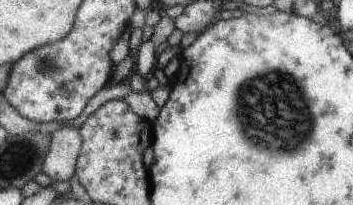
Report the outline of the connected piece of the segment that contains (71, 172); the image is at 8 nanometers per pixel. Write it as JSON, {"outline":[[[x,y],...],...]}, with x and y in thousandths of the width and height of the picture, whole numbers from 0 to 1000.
{"outline":[[[150,610],[150,702],[127,761],[127,844],[156,888],[184,888],[218,854],[229,761],[229,629]]]}

